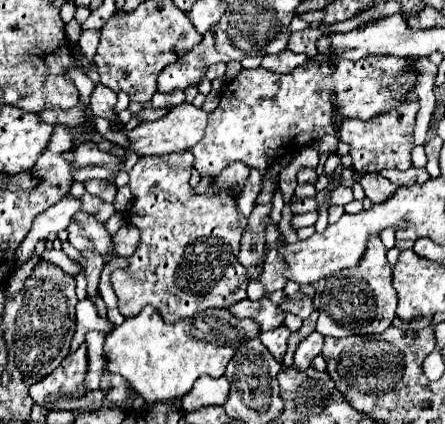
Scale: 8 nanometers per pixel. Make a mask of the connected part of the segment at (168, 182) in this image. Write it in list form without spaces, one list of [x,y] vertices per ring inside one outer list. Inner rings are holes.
[[[184,151],[172,153],[168,157],[142,157],[128,171],[128,185],[134,195],[128,217],[130,223],[140,229],[140,243],[130,257],[130,267],[116,269],[110,275],[114,293],[118,295],[118,309],[124,317],[140,313],[140,309],[150,303],[160,311],[164,321],[172,323],[184,317],[192,317],[198,311],[210,307],[228,307],[246,299],[248,277],[244,273],[244,267],[238,263],[240,237],[244,233],[244,215],[238,211],[238,203],[230,193],[214,191],[214,183],[210,183],[208,193],[196,195],[188,183],[190,167],[192,153]]]

